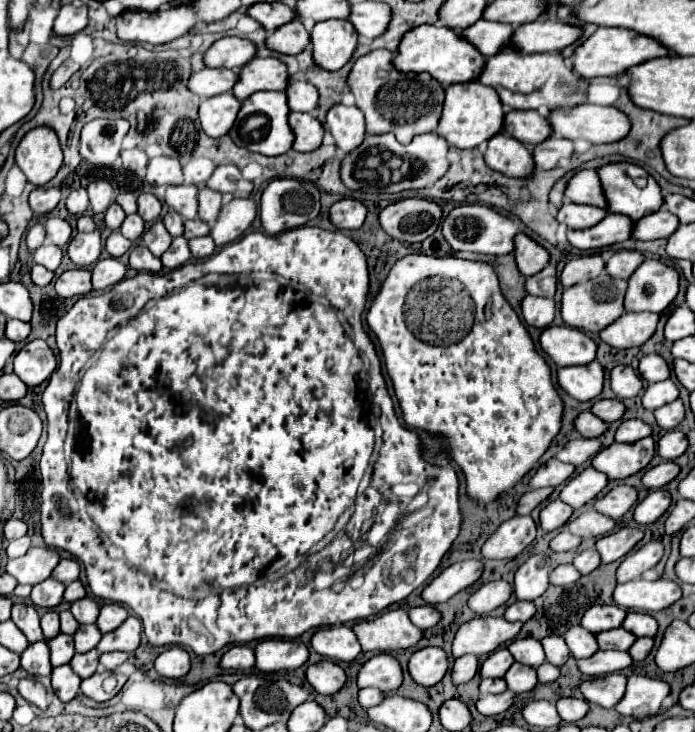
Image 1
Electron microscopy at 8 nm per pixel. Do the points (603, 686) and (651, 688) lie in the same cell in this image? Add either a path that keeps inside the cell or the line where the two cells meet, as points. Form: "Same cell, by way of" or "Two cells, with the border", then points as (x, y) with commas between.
Two cells, with the border (614, 708), (616, 706), (616, 703), (620, 701), (620, 699), (623, 697), (623, 694), (625, 693), (628, 673)

